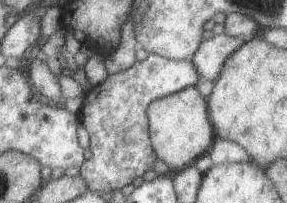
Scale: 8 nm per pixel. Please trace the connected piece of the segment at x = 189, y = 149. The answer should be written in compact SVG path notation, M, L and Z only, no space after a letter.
M187 86L180 92L152 101L147 106L146 115L155 156L169 167L171 174L188 167L202 157L208 152L215 138L207 116L206 100L194 86Z

